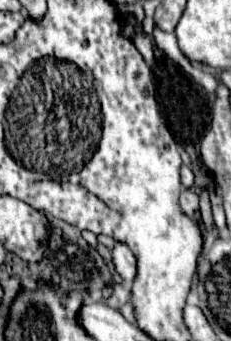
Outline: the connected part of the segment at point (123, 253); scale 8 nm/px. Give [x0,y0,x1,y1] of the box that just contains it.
[111,241,137,281]

